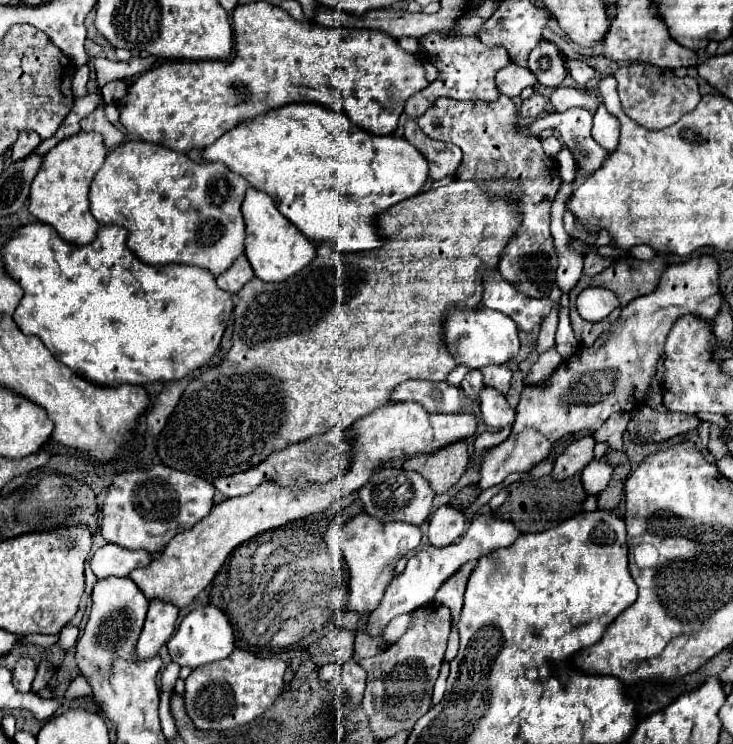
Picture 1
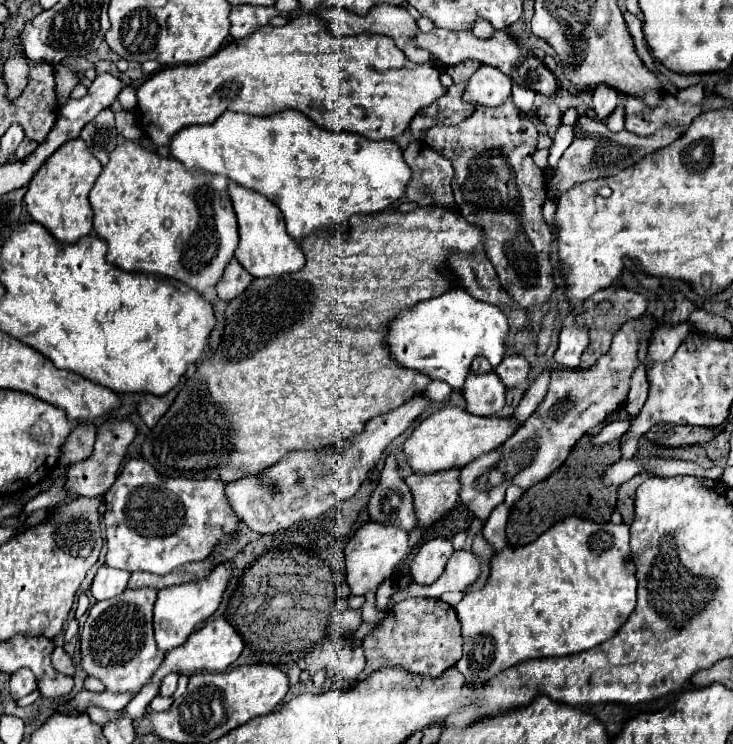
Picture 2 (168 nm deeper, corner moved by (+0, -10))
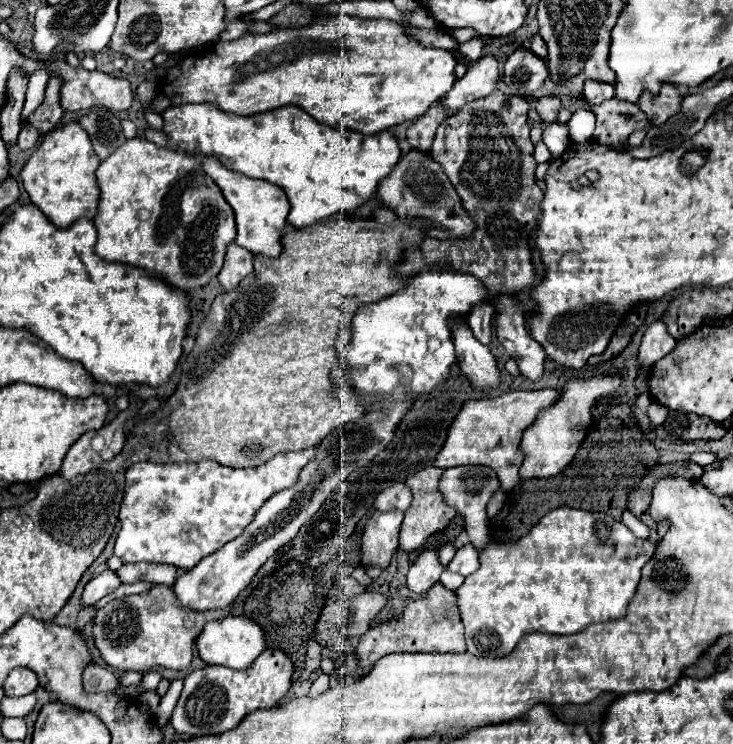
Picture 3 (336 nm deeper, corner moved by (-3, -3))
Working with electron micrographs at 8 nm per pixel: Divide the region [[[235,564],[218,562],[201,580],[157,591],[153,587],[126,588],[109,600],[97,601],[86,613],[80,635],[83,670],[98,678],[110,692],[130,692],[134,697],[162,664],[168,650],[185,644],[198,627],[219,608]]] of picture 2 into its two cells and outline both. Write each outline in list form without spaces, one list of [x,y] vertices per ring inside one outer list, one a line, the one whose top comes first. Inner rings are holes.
[[[230,559],[223,563],[218,562],[201,580],[169,586],[158,591],[153,625],[157,646],[163,653],[185,644],[198,627],[211,619],[223,600],[223,593],[233,576],[234,568],[235,564]]]
[[[153,587],[126,588],[123,593],[115,596],[115,598],[97,601],[86,613],[87,620],[83,624],[78,645],[81,650],[82,668],[89,677],[92,676],[101,680],[108,691],[130,692],[135,697],[162,664],[166,653],[163,653],[157,646],[153,625],[154,606],[157,598],[158,591]]]

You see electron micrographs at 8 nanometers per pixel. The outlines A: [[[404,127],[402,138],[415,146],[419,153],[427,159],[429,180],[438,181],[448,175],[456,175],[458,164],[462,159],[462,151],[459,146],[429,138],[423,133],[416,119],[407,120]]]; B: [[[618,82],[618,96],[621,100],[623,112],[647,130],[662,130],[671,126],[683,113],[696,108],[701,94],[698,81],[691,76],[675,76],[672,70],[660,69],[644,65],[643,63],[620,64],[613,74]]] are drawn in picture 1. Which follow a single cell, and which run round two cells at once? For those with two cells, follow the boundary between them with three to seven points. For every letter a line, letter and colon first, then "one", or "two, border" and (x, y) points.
A: one
B: one

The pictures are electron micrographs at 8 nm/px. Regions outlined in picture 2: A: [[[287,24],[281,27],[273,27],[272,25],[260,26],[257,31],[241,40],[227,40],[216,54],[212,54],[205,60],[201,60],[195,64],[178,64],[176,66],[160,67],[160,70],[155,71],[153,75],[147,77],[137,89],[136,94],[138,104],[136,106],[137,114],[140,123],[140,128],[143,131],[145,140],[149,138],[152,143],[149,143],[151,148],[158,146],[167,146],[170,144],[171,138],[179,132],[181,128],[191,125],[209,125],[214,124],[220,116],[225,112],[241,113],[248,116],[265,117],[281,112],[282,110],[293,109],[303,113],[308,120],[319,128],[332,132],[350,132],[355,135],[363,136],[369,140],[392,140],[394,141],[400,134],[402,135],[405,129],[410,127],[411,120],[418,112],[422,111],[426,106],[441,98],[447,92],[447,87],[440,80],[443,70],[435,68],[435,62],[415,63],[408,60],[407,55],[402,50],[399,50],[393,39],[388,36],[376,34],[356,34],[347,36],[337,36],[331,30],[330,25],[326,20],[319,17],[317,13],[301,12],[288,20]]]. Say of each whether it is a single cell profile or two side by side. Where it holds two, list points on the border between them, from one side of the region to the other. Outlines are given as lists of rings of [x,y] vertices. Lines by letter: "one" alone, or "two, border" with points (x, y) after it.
A: one

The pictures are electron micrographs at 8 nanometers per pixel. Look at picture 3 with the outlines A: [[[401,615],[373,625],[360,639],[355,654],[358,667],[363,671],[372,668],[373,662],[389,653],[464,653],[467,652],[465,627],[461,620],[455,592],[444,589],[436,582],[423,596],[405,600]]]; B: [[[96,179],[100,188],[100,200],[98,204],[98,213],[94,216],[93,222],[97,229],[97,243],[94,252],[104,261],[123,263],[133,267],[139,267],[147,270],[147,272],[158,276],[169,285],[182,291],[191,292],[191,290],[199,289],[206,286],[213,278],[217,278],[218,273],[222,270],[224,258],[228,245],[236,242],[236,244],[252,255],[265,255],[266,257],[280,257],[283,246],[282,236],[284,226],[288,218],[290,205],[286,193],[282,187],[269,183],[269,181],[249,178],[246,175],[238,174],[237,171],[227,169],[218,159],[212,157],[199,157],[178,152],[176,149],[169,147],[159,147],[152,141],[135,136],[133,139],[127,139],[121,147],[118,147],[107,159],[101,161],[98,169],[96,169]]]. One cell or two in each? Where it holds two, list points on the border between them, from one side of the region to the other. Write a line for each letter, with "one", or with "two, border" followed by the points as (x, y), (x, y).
A: one
B: two, border (202, 157), (203, 170), (219, 186), (225, 200), (233, 211), (236, 228), (235, 241)

